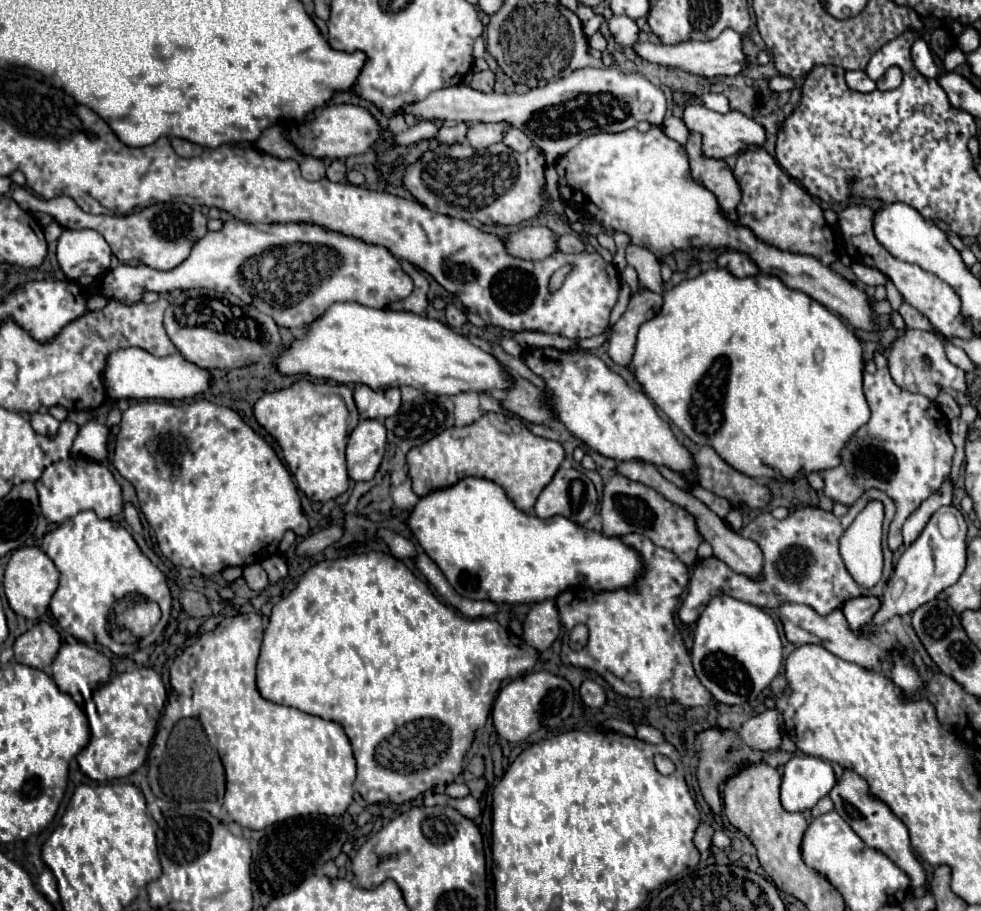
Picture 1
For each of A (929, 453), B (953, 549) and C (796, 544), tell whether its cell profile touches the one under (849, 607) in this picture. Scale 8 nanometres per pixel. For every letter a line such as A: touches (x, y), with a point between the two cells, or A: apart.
A: apart
B: touches (876, 612)
C: touches (858, 596)

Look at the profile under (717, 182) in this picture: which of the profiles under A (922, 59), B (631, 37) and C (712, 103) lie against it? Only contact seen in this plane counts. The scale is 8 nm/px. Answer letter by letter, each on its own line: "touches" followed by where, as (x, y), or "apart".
A: apart
B: apart
C: apart

